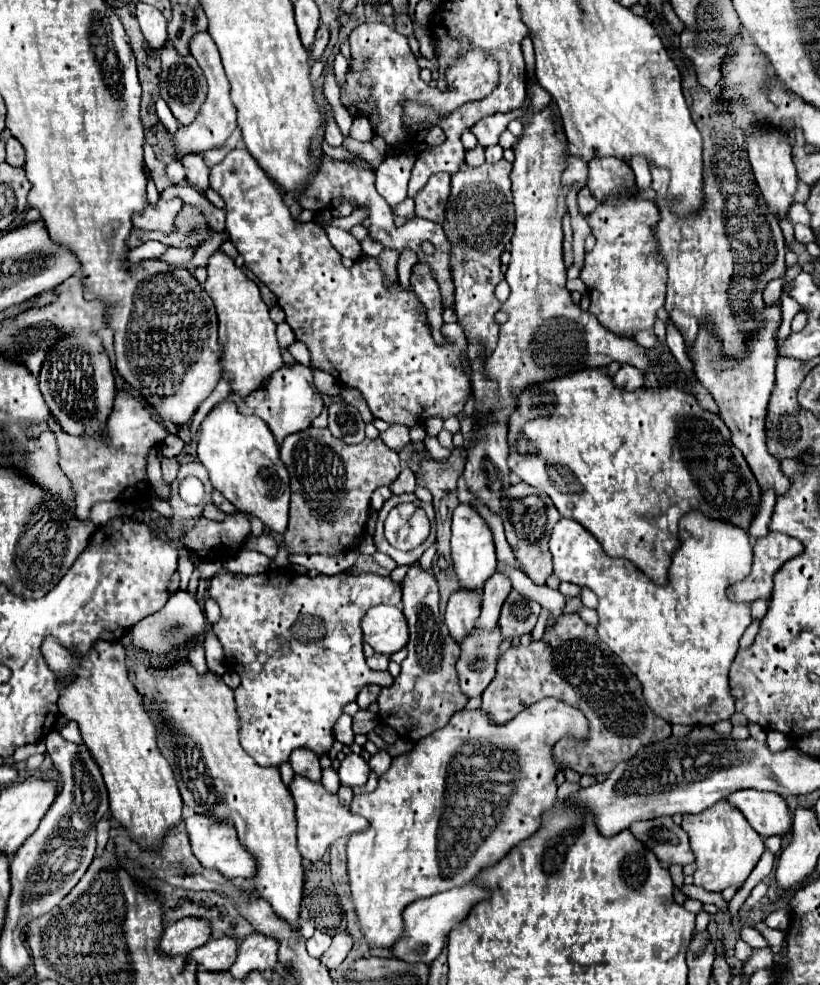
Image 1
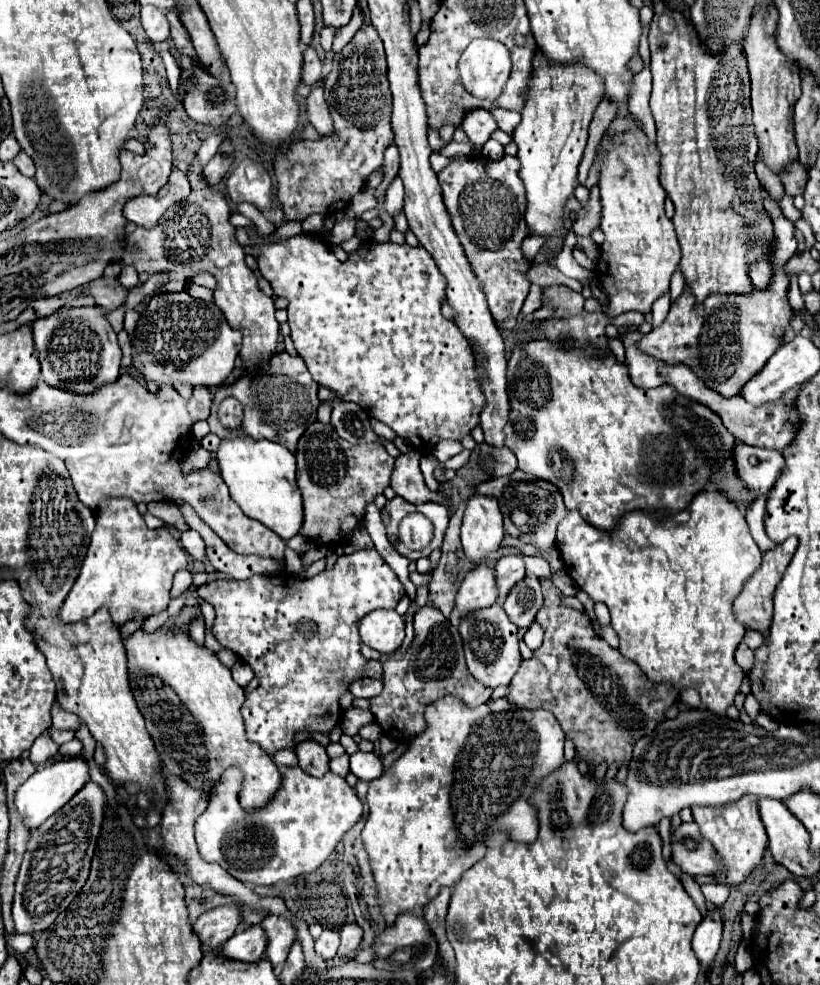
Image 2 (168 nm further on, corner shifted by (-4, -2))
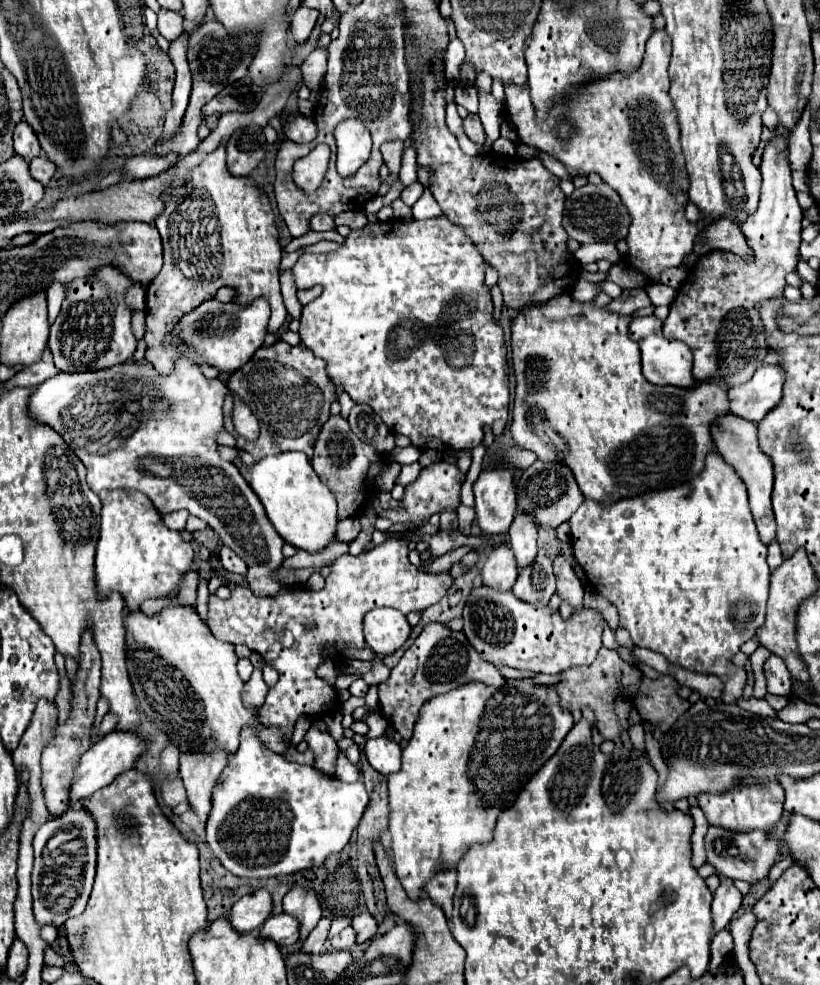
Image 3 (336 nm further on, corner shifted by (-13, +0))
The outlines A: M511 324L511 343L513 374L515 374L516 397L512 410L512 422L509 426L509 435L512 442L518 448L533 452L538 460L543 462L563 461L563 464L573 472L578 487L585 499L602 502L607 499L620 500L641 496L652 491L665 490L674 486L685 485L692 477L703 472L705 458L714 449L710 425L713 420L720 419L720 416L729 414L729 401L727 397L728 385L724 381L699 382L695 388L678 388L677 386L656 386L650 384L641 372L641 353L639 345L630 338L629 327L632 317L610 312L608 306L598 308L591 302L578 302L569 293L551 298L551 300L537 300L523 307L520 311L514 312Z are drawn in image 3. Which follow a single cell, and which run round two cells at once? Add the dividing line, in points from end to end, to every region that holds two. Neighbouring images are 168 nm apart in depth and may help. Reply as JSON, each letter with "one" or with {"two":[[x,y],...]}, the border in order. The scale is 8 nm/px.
{"A":"one"}

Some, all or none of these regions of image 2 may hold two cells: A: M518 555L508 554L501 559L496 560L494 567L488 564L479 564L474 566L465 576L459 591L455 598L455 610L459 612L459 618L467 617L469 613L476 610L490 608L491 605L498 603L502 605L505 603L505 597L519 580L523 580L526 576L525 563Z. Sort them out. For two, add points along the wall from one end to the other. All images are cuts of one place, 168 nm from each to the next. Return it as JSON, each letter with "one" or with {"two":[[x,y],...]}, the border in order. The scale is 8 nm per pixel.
{"A":{"two":[[494,567],[493,573],[497,590],[496,602]]}}

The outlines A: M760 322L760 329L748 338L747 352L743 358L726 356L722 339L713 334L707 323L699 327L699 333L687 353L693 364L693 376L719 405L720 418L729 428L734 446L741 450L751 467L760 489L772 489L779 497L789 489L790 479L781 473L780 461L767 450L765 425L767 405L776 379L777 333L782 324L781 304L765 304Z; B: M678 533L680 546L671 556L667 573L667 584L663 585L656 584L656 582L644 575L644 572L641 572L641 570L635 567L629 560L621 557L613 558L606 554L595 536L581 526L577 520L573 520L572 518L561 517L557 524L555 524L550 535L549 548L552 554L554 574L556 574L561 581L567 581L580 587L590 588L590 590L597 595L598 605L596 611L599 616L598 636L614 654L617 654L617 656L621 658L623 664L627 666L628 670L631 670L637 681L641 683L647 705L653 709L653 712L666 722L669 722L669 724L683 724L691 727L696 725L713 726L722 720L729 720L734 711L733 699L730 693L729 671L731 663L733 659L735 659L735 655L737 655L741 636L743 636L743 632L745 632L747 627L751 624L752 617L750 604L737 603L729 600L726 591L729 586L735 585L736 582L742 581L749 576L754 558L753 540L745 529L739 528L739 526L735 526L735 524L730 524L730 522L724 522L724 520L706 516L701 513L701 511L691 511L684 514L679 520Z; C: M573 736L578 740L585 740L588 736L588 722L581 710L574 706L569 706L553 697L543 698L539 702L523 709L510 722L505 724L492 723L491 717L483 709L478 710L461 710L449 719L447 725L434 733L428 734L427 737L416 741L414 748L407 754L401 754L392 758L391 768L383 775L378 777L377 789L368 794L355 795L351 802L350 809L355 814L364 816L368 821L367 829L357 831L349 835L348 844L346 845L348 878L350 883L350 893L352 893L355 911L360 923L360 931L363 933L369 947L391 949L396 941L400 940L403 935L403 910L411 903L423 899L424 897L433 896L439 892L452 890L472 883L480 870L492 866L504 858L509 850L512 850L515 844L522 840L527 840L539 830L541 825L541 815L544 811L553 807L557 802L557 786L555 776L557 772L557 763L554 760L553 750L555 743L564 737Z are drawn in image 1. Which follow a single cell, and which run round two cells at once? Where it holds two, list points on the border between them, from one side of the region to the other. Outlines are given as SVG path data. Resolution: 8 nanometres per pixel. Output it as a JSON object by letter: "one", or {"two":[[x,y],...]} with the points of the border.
{"A":"one","B":"one","C":"one"}

